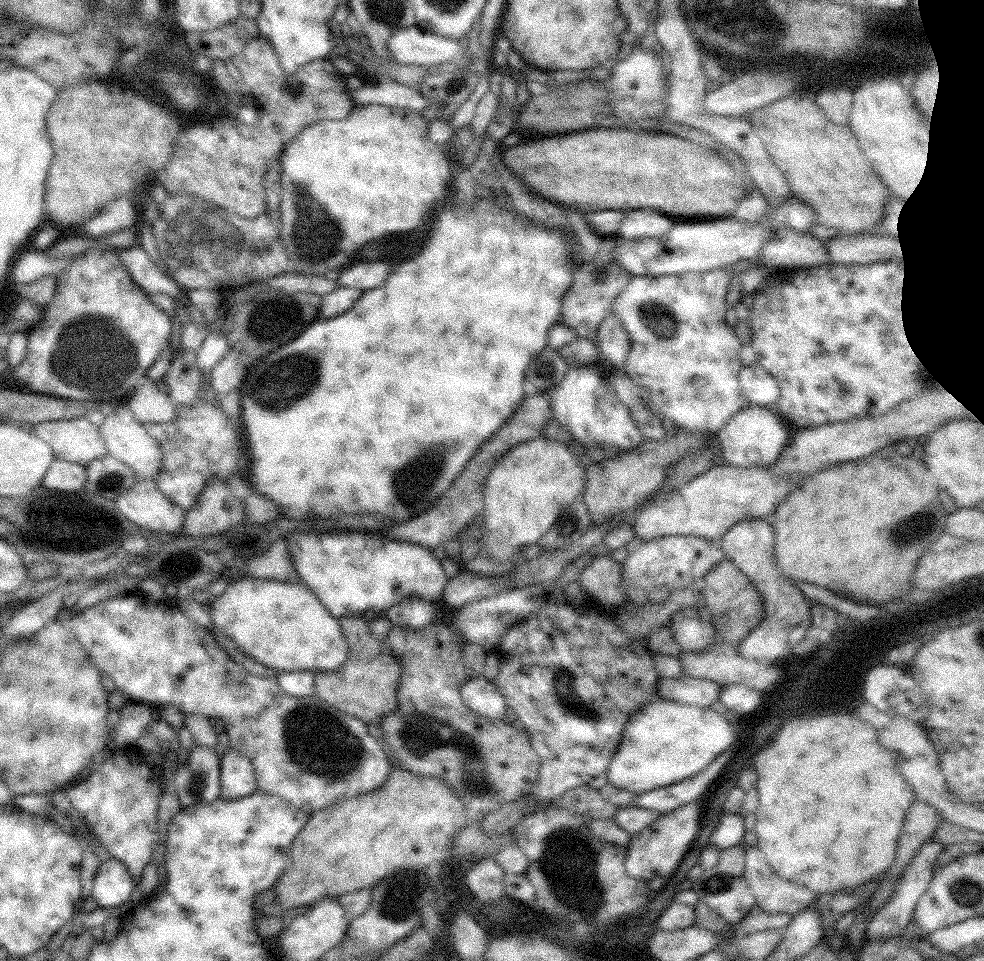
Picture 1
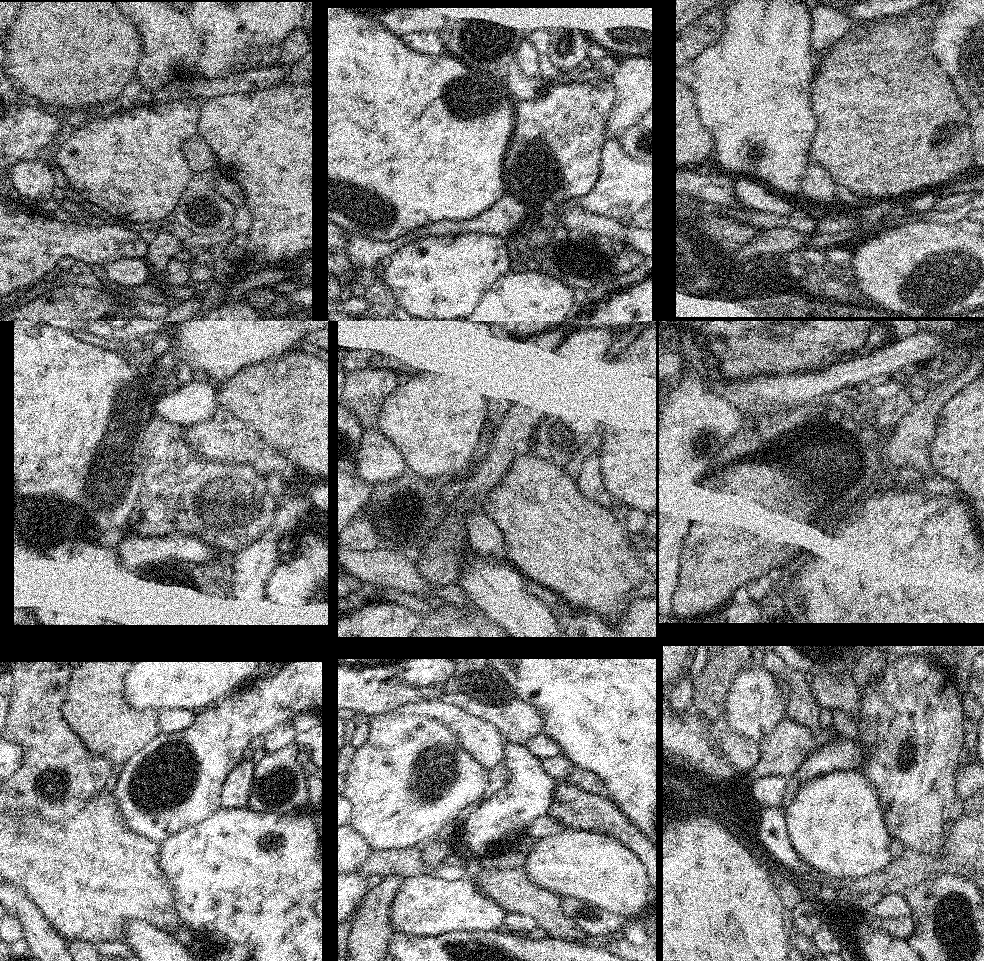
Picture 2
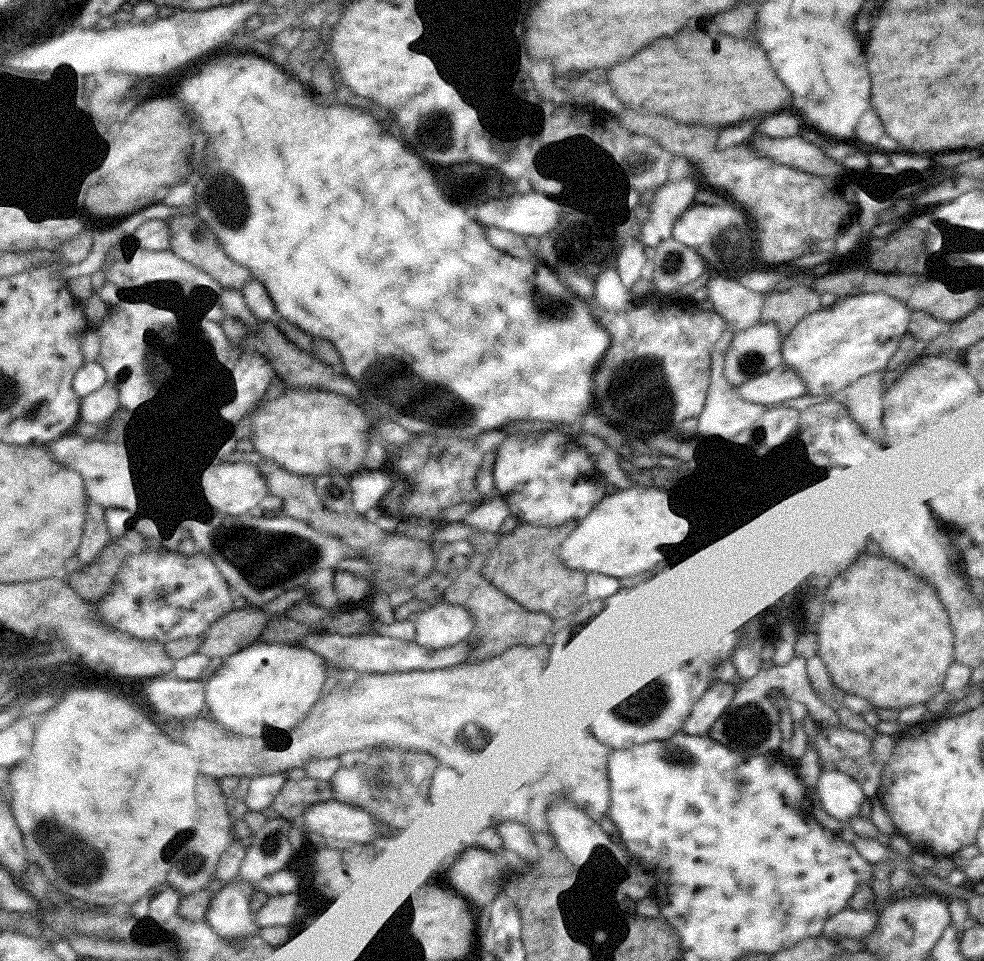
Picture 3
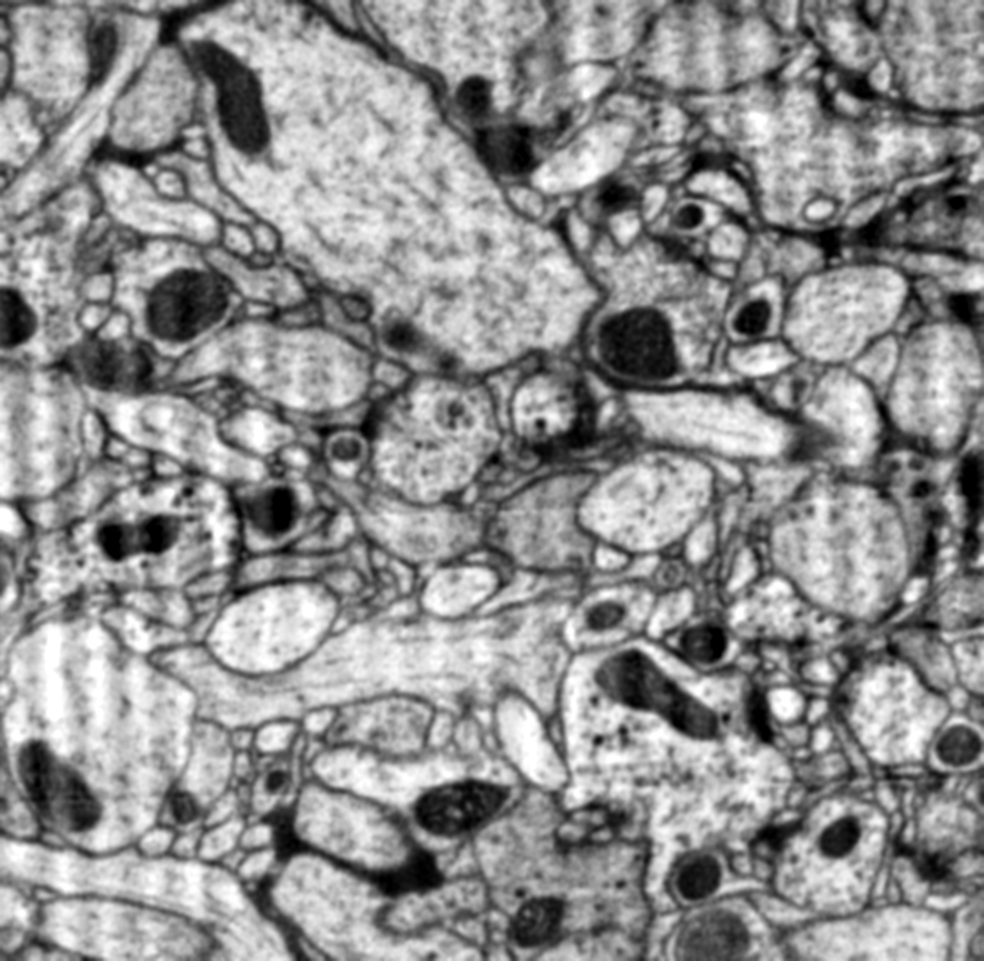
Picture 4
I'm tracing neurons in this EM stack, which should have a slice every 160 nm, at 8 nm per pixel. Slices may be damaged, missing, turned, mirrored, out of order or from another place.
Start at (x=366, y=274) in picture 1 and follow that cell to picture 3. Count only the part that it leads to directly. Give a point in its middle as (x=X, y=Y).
(x=534, y=215)

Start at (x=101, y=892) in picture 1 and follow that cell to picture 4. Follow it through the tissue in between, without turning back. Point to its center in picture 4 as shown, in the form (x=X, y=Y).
(x=785, y=704)

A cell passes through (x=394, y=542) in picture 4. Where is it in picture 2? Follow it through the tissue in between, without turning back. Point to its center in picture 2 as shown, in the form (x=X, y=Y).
(x=509, y=888)

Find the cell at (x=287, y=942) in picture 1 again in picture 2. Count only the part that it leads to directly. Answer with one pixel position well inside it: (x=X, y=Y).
(x=164, y=958)

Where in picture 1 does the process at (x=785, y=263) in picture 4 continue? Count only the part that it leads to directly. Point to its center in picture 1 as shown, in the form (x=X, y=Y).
(x=78, y=442)

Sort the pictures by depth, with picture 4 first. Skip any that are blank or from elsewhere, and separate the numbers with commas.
4, 3, 2, 1

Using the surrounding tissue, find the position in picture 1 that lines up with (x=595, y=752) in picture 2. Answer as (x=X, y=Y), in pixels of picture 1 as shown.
(x=525, y=339)

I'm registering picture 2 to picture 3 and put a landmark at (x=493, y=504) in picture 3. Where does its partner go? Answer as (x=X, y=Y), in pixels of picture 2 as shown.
(x=399, y=288)

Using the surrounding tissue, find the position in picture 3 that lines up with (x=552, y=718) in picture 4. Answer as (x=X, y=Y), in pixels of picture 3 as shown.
(x=589, y=793)

